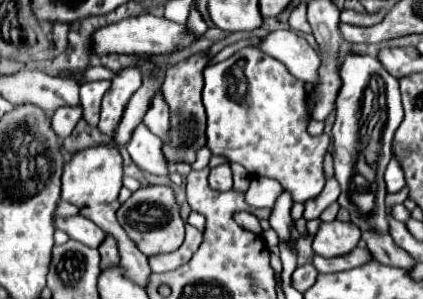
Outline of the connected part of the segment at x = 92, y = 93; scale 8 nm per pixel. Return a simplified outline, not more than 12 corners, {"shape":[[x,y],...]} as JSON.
{"shape":[[88,81],[80,87],[84,121],[100,119],[100,103],[110,83]]}

